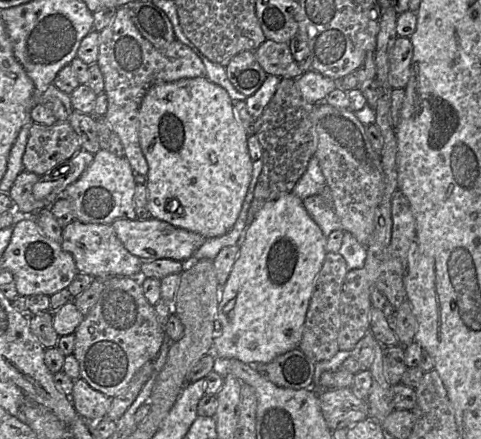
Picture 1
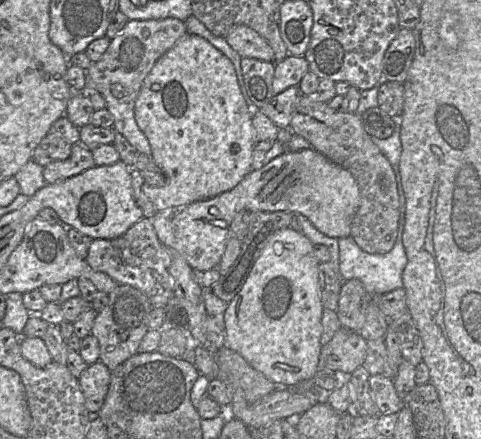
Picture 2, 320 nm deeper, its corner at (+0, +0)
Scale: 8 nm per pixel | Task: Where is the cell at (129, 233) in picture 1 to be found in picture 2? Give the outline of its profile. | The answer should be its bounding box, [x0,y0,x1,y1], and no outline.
[152,148,360,270]

